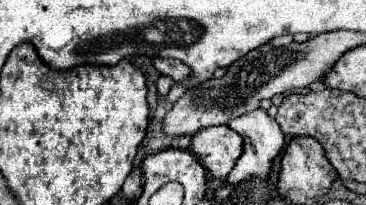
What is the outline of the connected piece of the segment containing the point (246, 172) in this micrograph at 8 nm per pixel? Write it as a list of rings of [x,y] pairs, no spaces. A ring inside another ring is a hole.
[[[258,108],[258,110],[252,110],[252,112],[244,114],[244,116],[238,116],[238,118],[230,120],[228,126],[230,126],[232,130],[236,130],[238,134],[242,134],[244,146],[242,146],[242,156],[238,158],[234,170],[228,174],[226,180],[230,180],[230,182],[236,180],[236,182],[240,182],[240,180],[250,178],[250,176],[266,178],[272,160],[274,160],[274,158],[278,156],[278,152],[284,148],[284,134],[282,134],[278,122],[276,122],[274,118],[270,118],[270,116],[266,114],[266,110]]]

